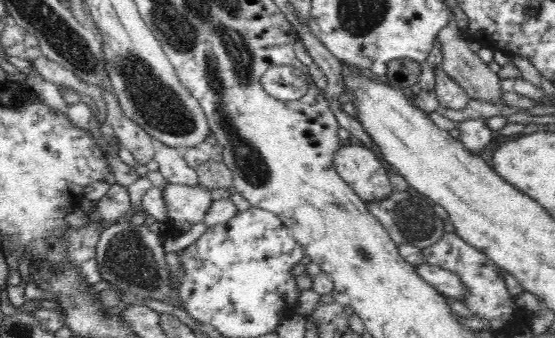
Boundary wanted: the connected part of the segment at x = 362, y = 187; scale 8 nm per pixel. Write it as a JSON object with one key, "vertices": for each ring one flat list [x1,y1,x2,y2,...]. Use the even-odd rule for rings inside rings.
{"vertices":[[364,145,340,146,334,154,338,175,365,202,388,197,392,185,387,171,371,149]]}

